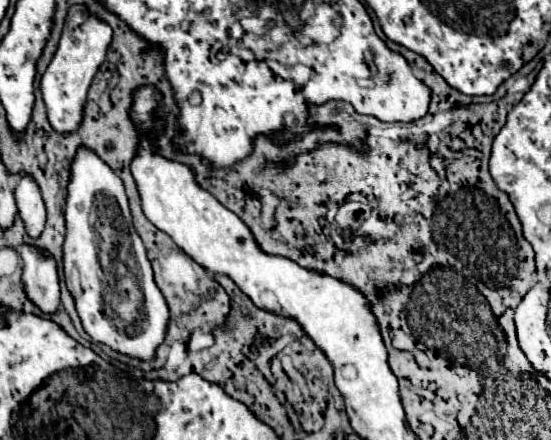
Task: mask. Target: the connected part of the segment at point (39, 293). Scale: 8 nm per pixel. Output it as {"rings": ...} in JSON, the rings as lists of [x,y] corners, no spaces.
{"rings":[[[23,245],[19,255],[23,259],[21,281],[27,299],[35,303],[43,313],[53,315],[61,305],[55,259],[29,245]]]}

